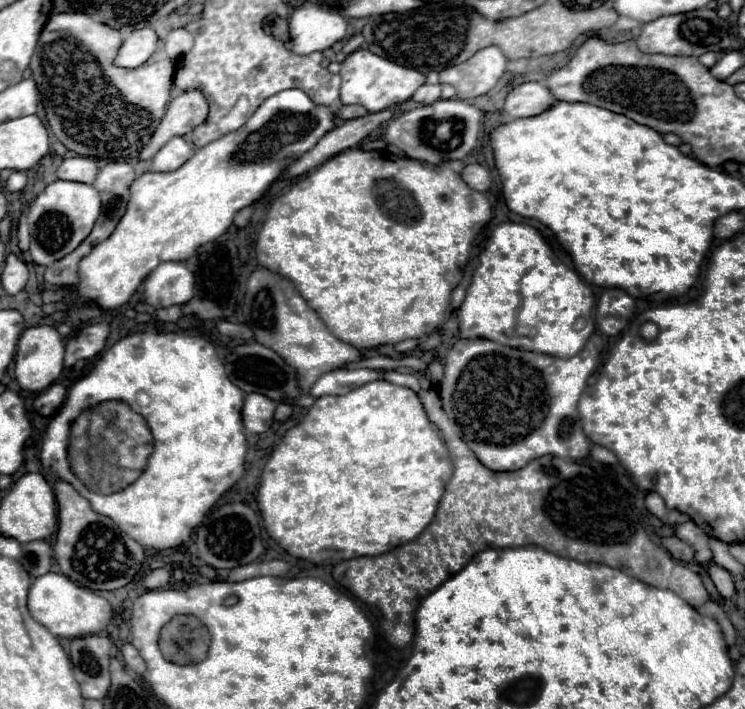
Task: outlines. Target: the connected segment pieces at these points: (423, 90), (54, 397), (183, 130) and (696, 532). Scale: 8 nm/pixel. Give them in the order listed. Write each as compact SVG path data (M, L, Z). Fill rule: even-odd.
M422 85L414 95L412 101L418 105L426 105L426 103L434 103L440 99L440 85Z
M60 383L50 385L46 391L42 391L36 401L34 401L34 409L40 415L52 415L54 411L58 411L58 407L64 403L66 399L66 389Z
M186 91L178 95L168 105L168 111L160 121L158 129L154 131L152 139L148 141L148 147L142 147L138 157L142 161L152 159L166 141L170 141L176 135L186 135L194 127L202 125L206 121L206 115L208 115L208 103L200 91Z
M686 521L686 523L676 525L674 527L674 535L696 549L696 553L698 553L696 561L708 563L712 559L712 553L708 549L708 535L694 521Z

